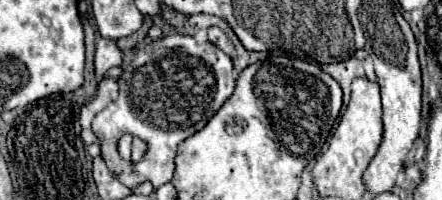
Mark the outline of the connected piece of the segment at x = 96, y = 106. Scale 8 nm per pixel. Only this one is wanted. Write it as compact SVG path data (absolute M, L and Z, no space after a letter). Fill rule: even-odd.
M105 76L101 82L99 82L99 90L95 94L95 98L85 104L85 108L81 110L81 140L85 144L91 144L91 142L99 142L99 138L91 132L91 120L97 112L101 112L103 108L109 106L109 102L115 102L117 100L117 94L119 94L119 84L117 84L117 78L109 78Z

